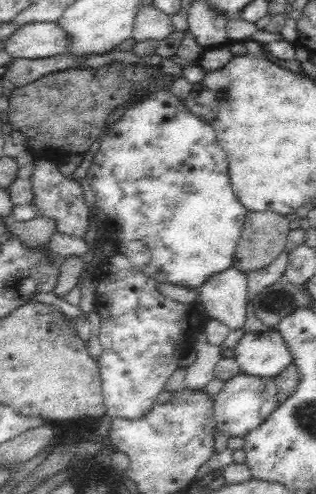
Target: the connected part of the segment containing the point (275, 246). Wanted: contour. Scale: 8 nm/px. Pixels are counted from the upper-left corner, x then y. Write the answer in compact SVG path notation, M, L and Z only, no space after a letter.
M248 212L232 266L244 273L269 266L287 247L290 222L277 212Z

